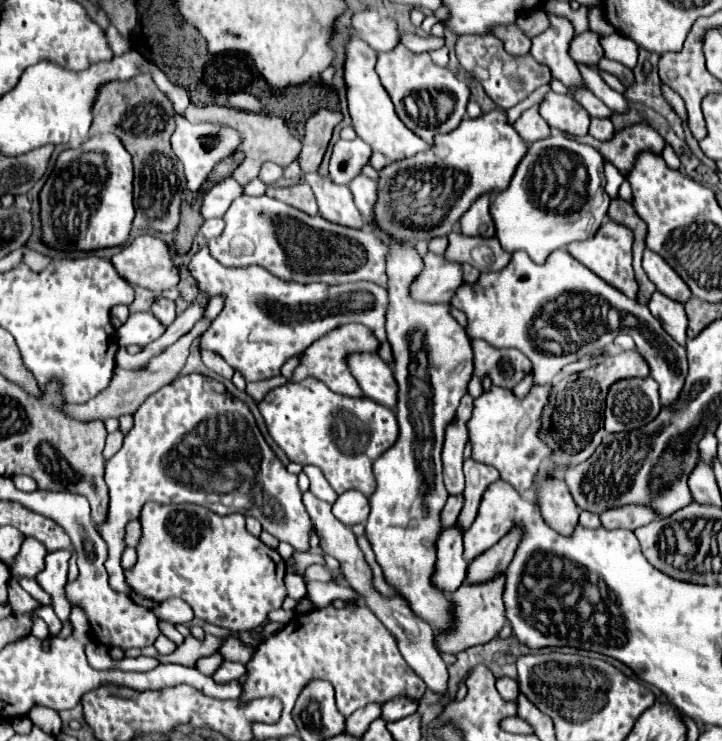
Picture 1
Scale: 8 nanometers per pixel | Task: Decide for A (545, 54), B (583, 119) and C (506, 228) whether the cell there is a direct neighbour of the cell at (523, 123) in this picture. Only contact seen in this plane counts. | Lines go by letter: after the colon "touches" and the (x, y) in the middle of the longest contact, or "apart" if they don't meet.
A: apart
B: touches (543, 118)
C: touches (540, 139)

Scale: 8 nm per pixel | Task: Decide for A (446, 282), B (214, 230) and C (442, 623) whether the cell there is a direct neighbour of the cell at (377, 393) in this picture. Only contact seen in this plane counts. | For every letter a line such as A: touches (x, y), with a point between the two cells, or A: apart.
A: apart
B: apart
C: touches (395, 383)

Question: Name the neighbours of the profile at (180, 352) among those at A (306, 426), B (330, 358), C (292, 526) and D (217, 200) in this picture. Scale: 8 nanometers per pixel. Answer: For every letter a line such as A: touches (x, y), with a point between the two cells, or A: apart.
A: apart
B: apart
C: touches (153, 393)
D: apart

